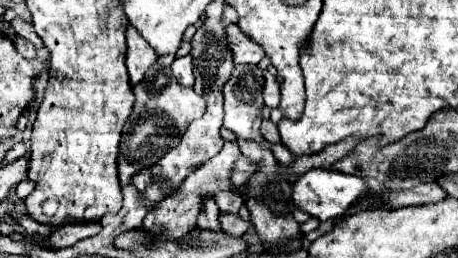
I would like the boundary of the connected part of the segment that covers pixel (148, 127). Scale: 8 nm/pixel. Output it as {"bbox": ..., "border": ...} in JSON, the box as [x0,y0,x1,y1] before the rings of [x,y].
{"bbox":[119,62,207,186],"border":[[[155,62],[149,72],[143,78],[143,86],[137,84],[133,88],[133,94],[137,98],[133,116],[137,116],[137,134],[123,134],[121,136],[121,154],[119,154],[119,180],[121,186],[127,186],[131,176],[137,170],[151,168],[157,164],[159,158],[169,148],[175,148],[179,144],[179,138],[185,134],[187,126],[205,114],[207,104],[203,102],[203,96],[195,94],[193,88],[179,86],[175,82],[169,68],[163,68],[159,62]]]}

